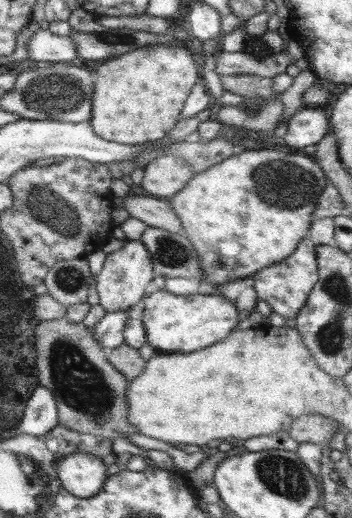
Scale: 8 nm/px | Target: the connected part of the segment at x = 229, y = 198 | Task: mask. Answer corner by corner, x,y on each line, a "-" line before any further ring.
264,147
259,150
246,150
206,169
203,173
197,173
179,193
176,193
176,195
168,199
168,203
170,203
169,207
175,214
175,217
181,222
183,235
194,245
194,249
198,253
198,263
200,263
200,269
204,273
203,281
208,283
208,285
212,285
212,287
218,288
229,282
244,280
244,277
251,277
263,267
280,263
292,254
296,246
298,246
298,242
302,238
308,237
311,221
314,219
313,215
315,214
318,197
327,183
328,181
323,175
322,169
315,163
314,157
307,156
301,151
288,155
279,150

